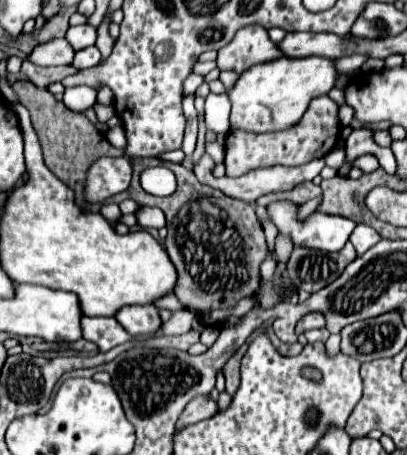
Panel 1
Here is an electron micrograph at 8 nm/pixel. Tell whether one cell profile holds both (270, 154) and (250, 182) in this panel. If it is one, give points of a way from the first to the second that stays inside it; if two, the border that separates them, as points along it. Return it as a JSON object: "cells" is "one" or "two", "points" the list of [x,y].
{"cells":"two","points":[[226,174],[229,177],[240,177],[251,171],[251,169],[258,169],[259,167],[270,167],[273,165],[299,166],[307,164],[309,161]]}

